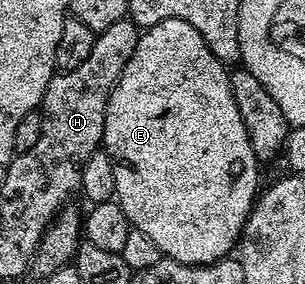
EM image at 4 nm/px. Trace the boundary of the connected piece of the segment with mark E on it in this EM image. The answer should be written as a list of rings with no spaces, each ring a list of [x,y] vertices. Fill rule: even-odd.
[[[178,19],[159,21],[153,27],[146,27],[140,32],[135,45],[135,53],[131,53],[119,81],[114,85],[113,92],[109,94],[105,110],[103,150],[111,157],[115,169],[116,202],[121,204],[132,230],[147,233],[147,237],[155,241],[155,245],[161,250],[164,258],[191,266],[210,264],[224,259],[232,252],[229,251],[232,247],[234,250],[238,246],[241,232],[245,229],[245,221],[253,211],[253,204],[259,194],[259,186],[257,187],[259,161],[251,149],[251,141],[247,137],[243,117],[239,117],[239,109],[235,109],[235,97],[231,93],[229,76],[230,72],[226,64],[217,60],[215,53],[211,53],[207,41],[203,41],[203,37],[199,37],[199,33],[191,29],[187,21]]]

